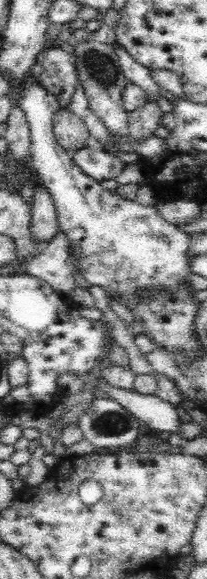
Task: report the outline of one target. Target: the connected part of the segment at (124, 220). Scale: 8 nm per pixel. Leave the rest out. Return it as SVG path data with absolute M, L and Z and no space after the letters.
M26 79L22 82L16 104L21 109L30 132L29 168L37 171L41 182L51 193L57 207L59 230L69 237L69 248L78 248L80 252L76 264L79 272L82 272L91 286L102 286L107 294L113 297L125 293L132 299L145 289L178 289L182 280L191 273L190 263L185 258L185 249L188 245L188 234L185 233L185 229L167 221L158 212L157 206L143 206L135 201L123 199L75 167L71 154L59 144L53 132L53 116L60 110L57 99L49 94L40 79L27 84Z

